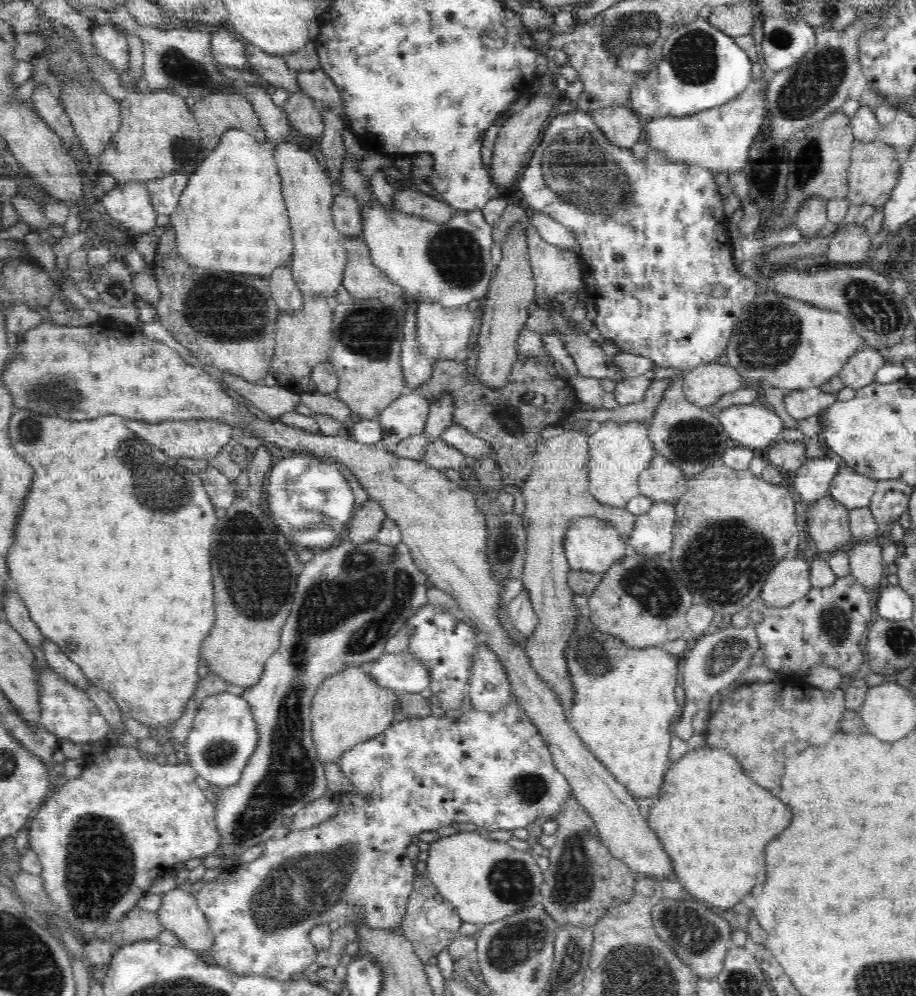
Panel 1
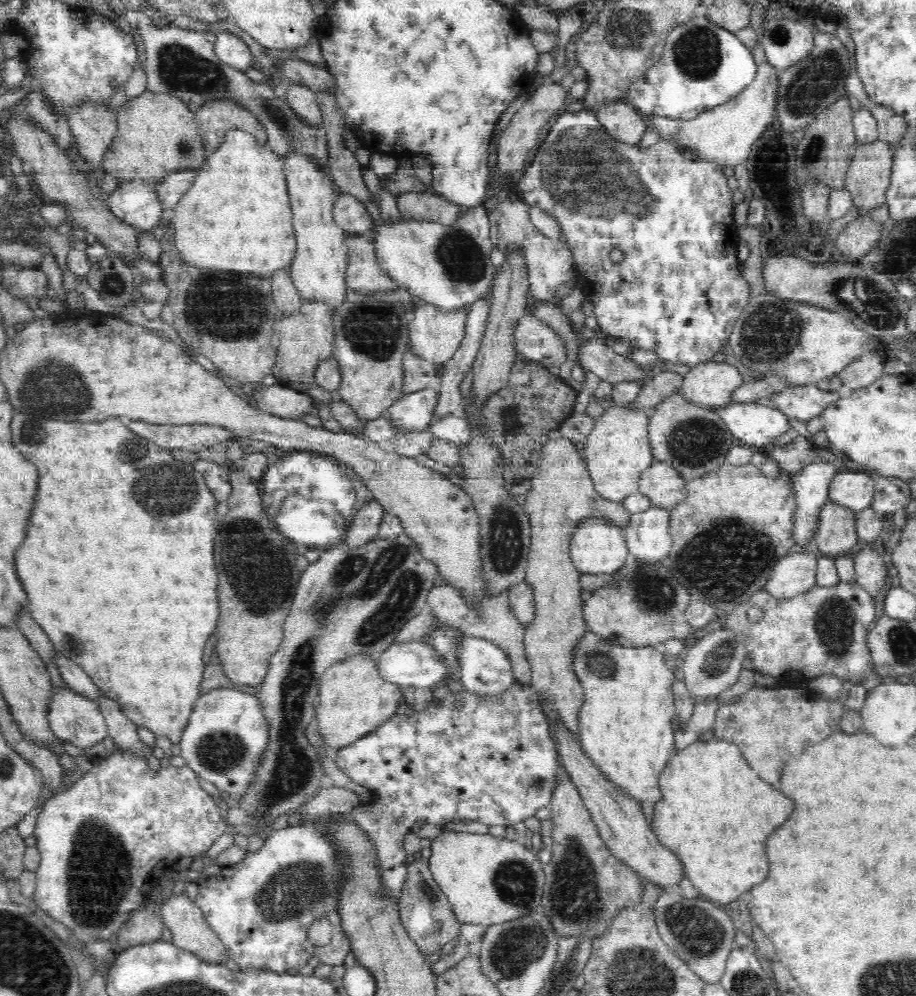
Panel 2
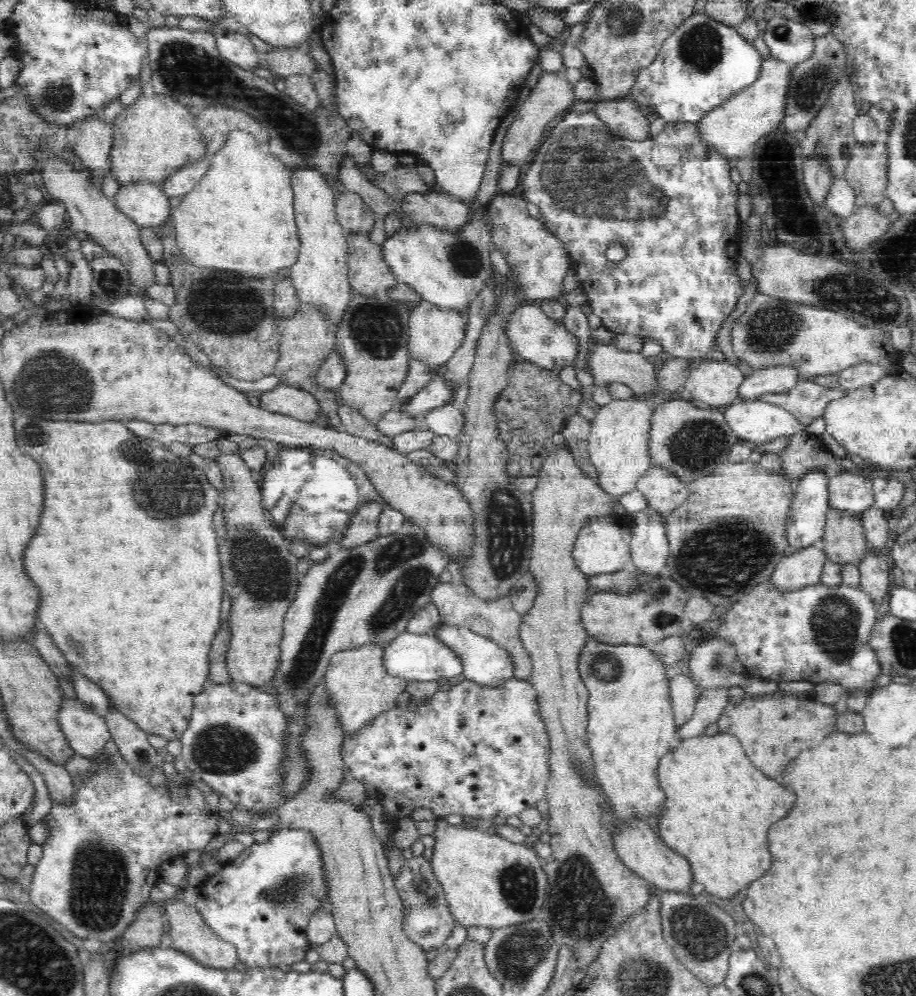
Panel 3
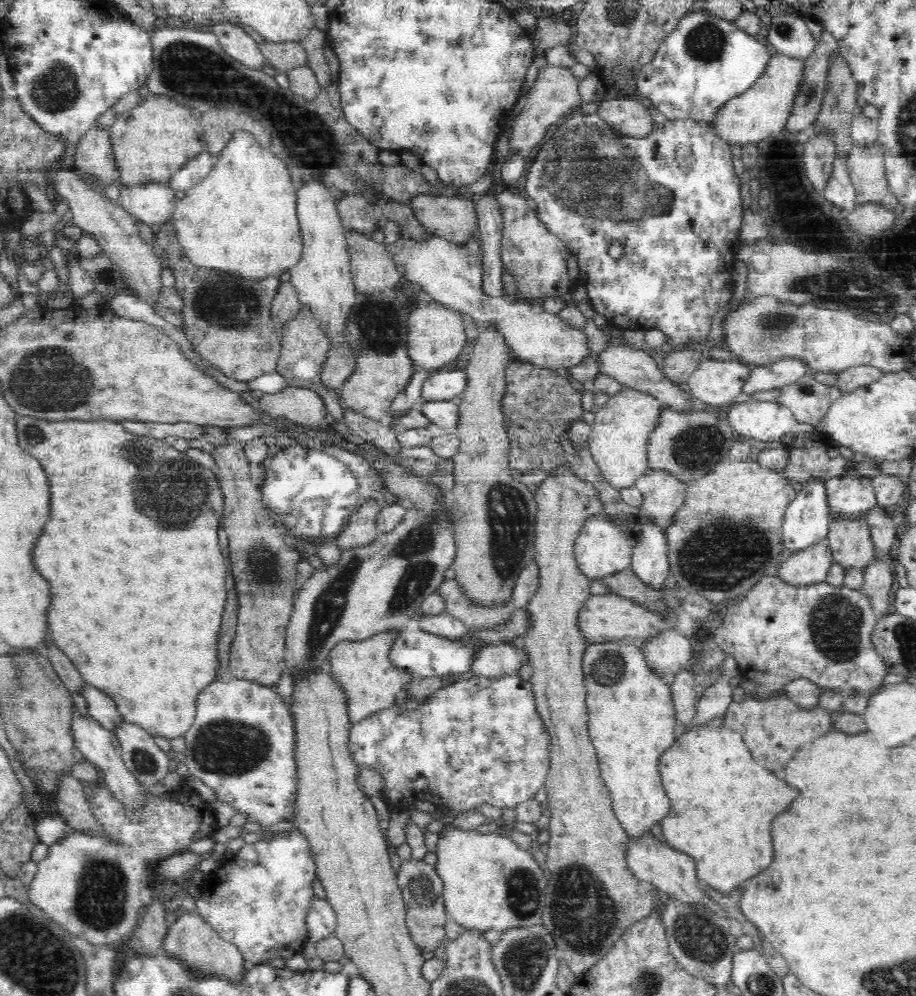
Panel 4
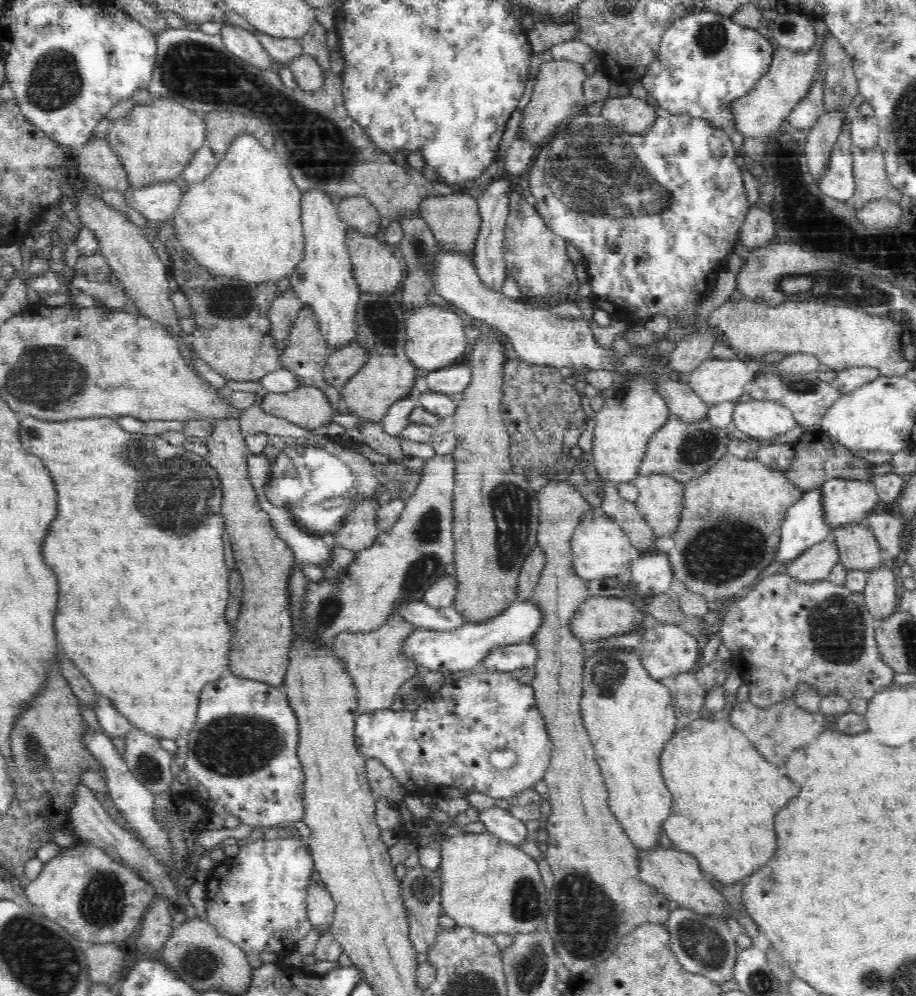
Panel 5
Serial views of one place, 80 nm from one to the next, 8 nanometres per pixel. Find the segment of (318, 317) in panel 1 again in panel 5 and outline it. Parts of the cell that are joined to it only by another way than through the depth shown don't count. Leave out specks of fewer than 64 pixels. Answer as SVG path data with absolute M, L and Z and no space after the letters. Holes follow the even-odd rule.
M304 306L300 314L293 320L293 325L285 340L285 347L279 351L279 364L280 368L286 367L290 372L294 373L297 380L301 382L301 386L310 385L320 388L332 402L333 406L337 408L341 393L338 392L339 390L336 387L330 386L323 379L323 368L326 366L327 358L331 351L331 348L326 344L326 339L321 334L312 309Z

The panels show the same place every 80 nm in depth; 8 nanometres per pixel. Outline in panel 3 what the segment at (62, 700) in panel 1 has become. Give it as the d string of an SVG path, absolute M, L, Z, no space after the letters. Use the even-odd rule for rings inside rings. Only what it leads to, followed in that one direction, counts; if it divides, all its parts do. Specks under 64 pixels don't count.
M64 698L60 710L60 728L65 732L69 745L87 759L108 757L103 754L104 745L111 739L104 717L90 711L87 704L78 699Z

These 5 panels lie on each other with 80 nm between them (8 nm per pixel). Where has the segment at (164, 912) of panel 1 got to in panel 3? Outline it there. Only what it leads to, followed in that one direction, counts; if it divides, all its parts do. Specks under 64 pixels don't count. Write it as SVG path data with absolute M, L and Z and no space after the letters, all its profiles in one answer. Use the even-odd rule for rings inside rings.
M183 901L167 902L163 911L166 912L170 924L166 943L171 950L180 951L200 965L213 970L238 970L241 968L237 948L233 944L223 941L206 924L195 905L188 905Z

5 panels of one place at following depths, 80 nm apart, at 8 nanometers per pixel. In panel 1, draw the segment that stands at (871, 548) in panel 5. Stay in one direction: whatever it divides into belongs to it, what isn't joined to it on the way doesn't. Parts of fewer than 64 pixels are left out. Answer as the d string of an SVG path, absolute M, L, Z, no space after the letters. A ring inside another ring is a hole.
M824 493L806 510L809 536L816 543L816 553L827 555L850 547L854 539L849 528L849 509Z

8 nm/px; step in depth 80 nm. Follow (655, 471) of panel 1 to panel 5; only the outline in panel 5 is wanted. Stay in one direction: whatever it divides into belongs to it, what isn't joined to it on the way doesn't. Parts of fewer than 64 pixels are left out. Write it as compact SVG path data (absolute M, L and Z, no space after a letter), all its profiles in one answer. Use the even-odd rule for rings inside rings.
M638 475L635 507L643 514L656 537L669 537L681 522L684 506L683 483L666 475Z

